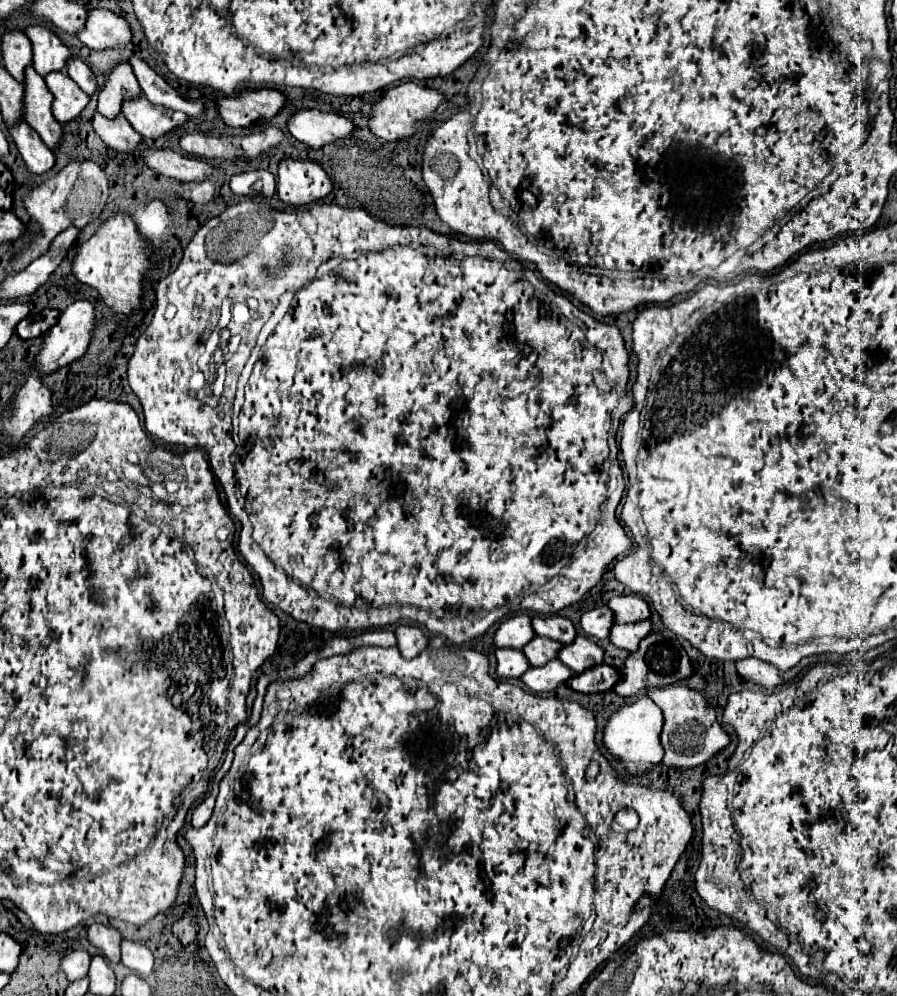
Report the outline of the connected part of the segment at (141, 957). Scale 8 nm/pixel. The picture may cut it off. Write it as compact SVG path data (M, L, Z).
M124 940L122 942L122 964L142 976L148 976L154 968L154 956L144 944Z

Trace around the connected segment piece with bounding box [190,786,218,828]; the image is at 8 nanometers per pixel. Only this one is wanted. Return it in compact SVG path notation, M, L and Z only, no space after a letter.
M214 786L214 790L212 790L200 804L196 804L196 808L192 810L192 820L190 820L190 824L192 824L194 828L200 828L200 826L204 826L204 824L210 820L212 812L214 812L216 794L218 794L218 790L216 790L216 786Z

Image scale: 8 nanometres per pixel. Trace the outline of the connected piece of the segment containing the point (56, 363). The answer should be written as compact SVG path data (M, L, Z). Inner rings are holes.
M78 300L70 304L58 318L58 322L48 330L48 336L44 340L44 346L40 354L36 356L36 370L50 374L62 366L68 366L70 362L78 360L80 356L86 354L90 346L92 332L96 328L96 304L92 300Z

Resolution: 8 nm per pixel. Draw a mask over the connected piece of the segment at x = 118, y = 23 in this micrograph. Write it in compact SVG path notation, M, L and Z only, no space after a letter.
M90 10L88 12L88 20L84 30L78 34L80 42L96 52L108 50L108 48L116 48L116 46L126 46L132 40L132 28L130 24L110 12L110 10Z

